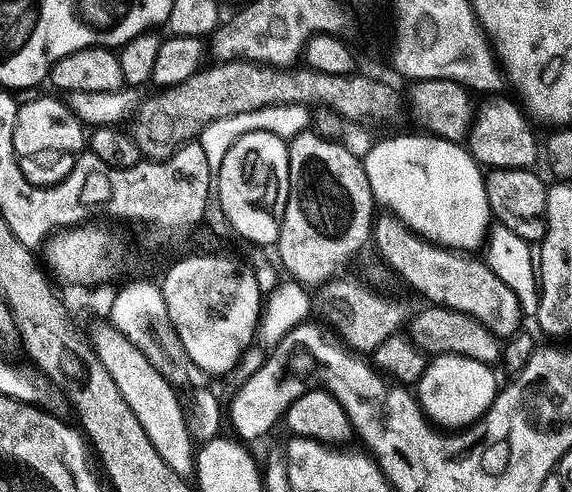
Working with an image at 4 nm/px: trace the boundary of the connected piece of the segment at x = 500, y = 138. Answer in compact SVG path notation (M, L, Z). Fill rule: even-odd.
M494 96L487 99L483 107L479 107L468 139L469 153L484 168L533 169L542 154L540 140L534 134L533 123L527 113L513 99L510 101L507 98Z

